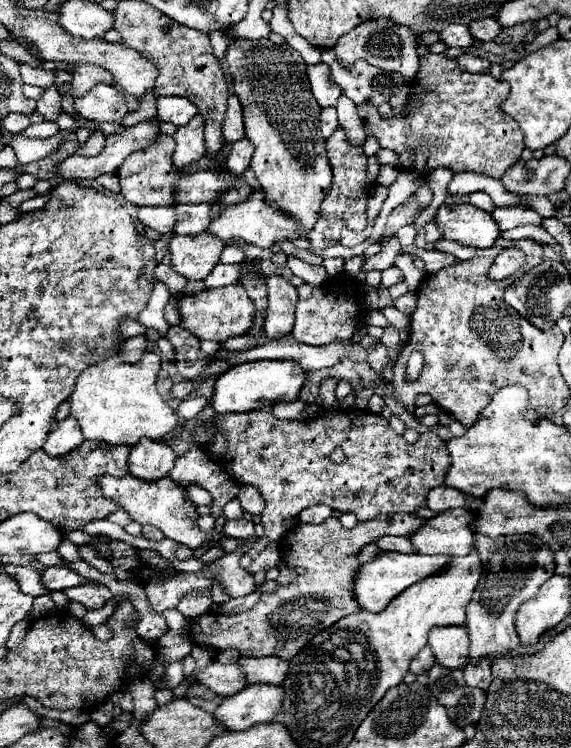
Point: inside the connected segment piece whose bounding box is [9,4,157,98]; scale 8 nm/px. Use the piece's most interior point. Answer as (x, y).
(133, 74)

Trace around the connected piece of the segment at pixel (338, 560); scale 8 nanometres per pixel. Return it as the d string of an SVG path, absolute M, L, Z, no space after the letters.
M391 514L391 516L375 516L375 520L357 522L355 528L347 530L343 524L331 516L321 524L305 524L299 522L291 528L281 540L281 556L287 564L301 564L307 572L297 576L293 584L279 586L275 592L263 592L259 602L241 614L215 614L215 622L211 622L209 614L189 618L185 626L185 636L195 644L207 644L217 650L237 648L241 656L281 656L295 658L301 648L321 632L323 628L335 624L339 618L353 614L359 610L353 600L353 576L359 568L355 554L369 542L381 536L407 536L415 532L423 524L421 518L413 514Z

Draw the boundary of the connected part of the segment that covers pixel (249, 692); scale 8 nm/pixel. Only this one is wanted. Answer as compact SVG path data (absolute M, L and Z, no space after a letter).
M249 684L245 686L239 694L227 696L221 706L213 712L213 716L227 728L227 730L247 730L255 724L265 724L271 722L277 712L283 706L283 698L285 698L285 690L277 684Z

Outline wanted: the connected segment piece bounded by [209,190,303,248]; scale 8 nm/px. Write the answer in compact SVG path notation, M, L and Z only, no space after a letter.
M257 190L245 204L235 206L235 208L227 208L215 222L211 222L209 226L211 234L219 236L221 240L229 240L229 238L239 238L243 242L261 246L261 248L271 248L277 240L281 238L299 238L303 236L303 232L299 232L299 224L295 224L295 220L291 220L291 216L281 216L281 212L275 212L275 208L271 208L271 204L267 204L267 198L263 196L263 190Z

